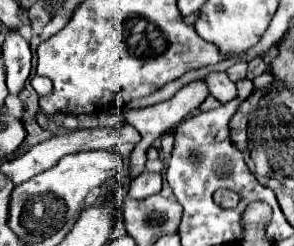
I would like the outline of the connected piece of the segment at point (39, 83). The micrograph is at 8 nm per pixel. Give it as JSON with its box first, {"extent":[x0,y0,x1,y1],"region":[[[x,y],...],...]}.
{"extent":[32,76,52,96],"region":[[[34,76],[32,80],[32,86],[34,86],[34,90],[40,94],[40,96],[44,96],[44,94],[48,94],[48,90],[52,90],[52,82],[50,82],[50,78],[46,78],[46,76]]]}

